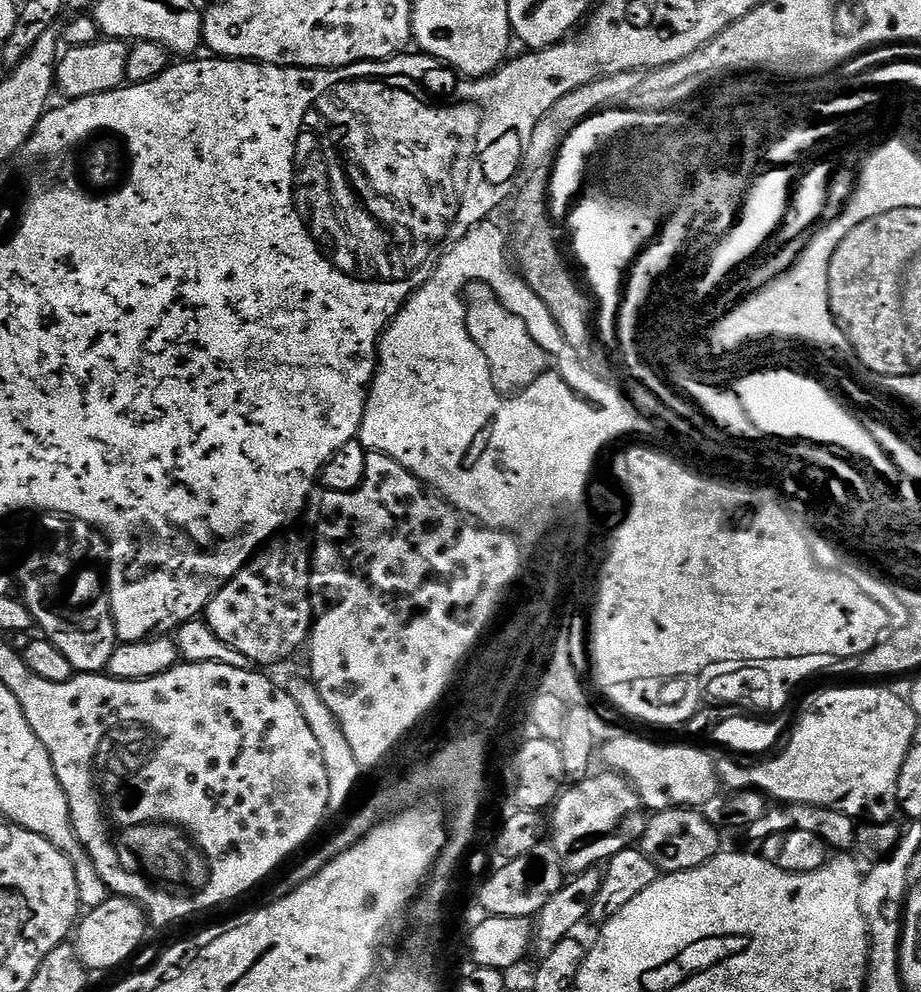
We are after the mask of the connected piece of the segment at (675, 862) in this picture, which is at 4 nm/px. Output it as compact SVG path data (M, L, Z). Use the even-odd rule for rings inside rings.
M667 808L661 812L653 812L647 817L644 835L640 837L638 846L654 862L660 873L694 870L702 866L710 858L721 851L721 829L716 828L706 819L703 811L695 808Z

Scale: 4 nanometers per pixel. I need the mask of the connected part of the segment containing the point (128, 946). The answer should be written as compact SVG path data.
M109 895L102 906L87 909L77 923L74 929L76 956L93 973L116 968L139 950L140 943L144 940L144 924L146 925L146 913L139 904L124 896Z

